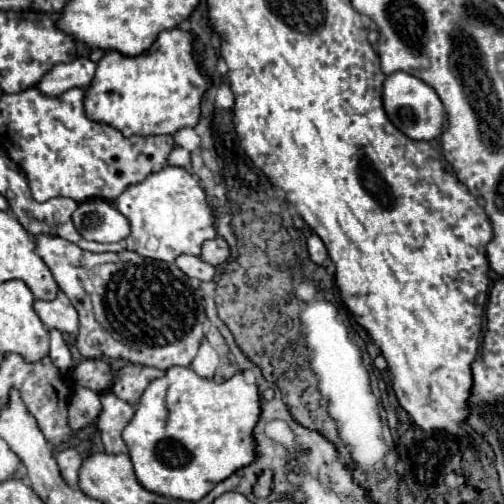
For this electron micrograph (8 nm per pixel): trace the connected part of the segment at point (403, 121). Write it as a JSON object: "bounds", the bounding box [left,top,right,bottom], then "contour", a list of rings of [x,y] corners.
{"bounds":[384,71,444,141],"contour":[[[398,71],[388,75],[384,83],[384,109],[388,113],[388,119],[408,137],[420,139],[420,141],[432,141],[442,133],[444,123],[444,107],[438,97],[438,93],[418,77],[412,77],[410,73]]]}

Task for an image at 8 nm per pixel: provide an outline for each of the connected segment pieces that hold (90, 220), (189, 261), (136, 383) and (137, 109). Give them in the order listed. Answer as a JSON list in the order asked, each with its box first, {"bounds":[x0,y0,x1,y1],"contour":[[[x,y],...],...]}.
[{"bounds":[72,199,130,243],"contour":[[[104,199],[80,203],[72,213],[72,221],[76,231],[88,241],[114,243],[122,241],[130,233],[128,219],[120,211],[112,209],[112,205]]]},{"bounds":[176,255,214,281],"contour":[[[180,255],[176,257],[176,267],[182,269],[188,277],[192,279],[198,279],[198,281],[212,281],[214,277],[214,267],[200,261],[198,257],[192,257],[192,255]]]},{"bounds":[110,363,164,405],"contour":[[[128,363],[128,365],[120,367],[118,373],[114,375],[114,383],[112,383],[110,391],[116,397],[120,397],[122,401],[136,405],[140,395],[148,387],[148,383],[162,375],[164,375],[164,371],[160,371],[156,367],[140,367],[140,365]]]},{"bounds":[84,29,210,137],"contour":[[[168,29],[158,35],[154,45],[138,57],[124,57],[118,51],[108,51],[96,65],[92,83],[84,93],[84,111],[88,119],[110,125],[122,131],[126,137],[132,135],[174,135],[182,127],[194,127],[200,117],[200,99],[210,87],[210,79],[198,71],[194,61],[192,35],[182,29]]]}]

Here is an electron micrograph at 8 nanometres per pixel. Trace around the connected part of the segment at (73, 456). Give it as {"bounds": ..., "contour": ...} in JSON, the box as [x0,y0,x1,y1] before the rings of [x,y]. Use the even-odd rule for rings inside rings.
{"bounds":[56,449,82,489],"contour":[[[76,449],[58,451],[56,463],[58,463],[60,475],[66,481],[66,485],[76,489],[78,487],[78,471],[80,471],[80,465],[82,465],[82,457],[78,455],[78,451]]]}

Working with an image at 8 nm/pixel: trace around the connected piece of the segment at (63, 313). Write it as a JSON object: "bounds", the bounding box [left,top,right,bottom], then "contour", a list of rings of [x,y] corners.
{"bounds":[34,291,78,335],"contour":[[[58,291],[56,299],[52,299],[52,301],[36,299],[34,311],[38,313],[38,317],[42,319],[42,323],[48,329],[54,327],[54,329],[60,329],[62,333],[70,333],[70,335],[78,333],[78,313],[62,291]]]}

